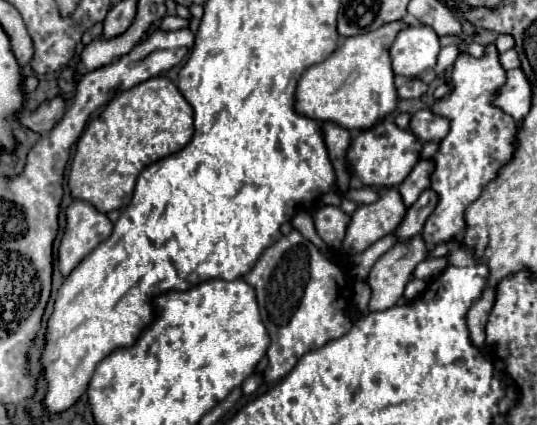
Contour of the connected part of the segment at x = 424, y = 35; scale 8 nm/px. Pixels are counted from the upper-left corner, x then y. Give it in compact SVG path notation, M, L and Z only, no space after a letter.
M407 26L391 46L393 72L415 78L433 68L439 54L439 36L429 26Z

